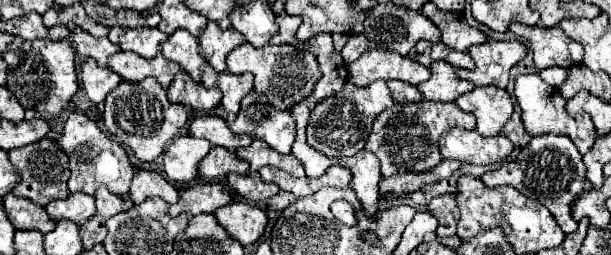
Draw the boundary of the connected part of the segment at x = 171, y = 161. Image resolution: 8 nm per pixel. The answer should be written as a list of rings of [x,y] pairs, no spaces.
[[[192,135],[176,137],[168,151],[164,153],[164,171],[170,181],[192,181],[198,177],[198,163],[210,151],[206,139],[196,139]]]

